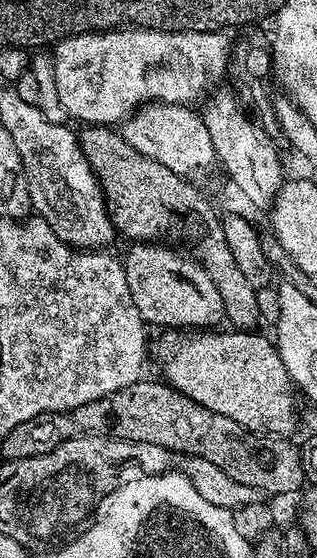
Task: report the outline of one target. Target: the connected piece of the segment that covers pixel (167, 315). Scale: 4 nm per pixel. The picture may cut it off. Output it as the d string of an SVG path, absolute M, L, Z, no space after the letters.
M134 241L129 244L124 266L128 277L128 289L132 293L132 301L136 301L136 309L140 309L140 317L147 325L154 323L162 329L214 329L223 322L226 310L224 301L220 301L220 289L212 283L212 277L202 268L193 254L181 255L177 246L167 245L162 241Z

